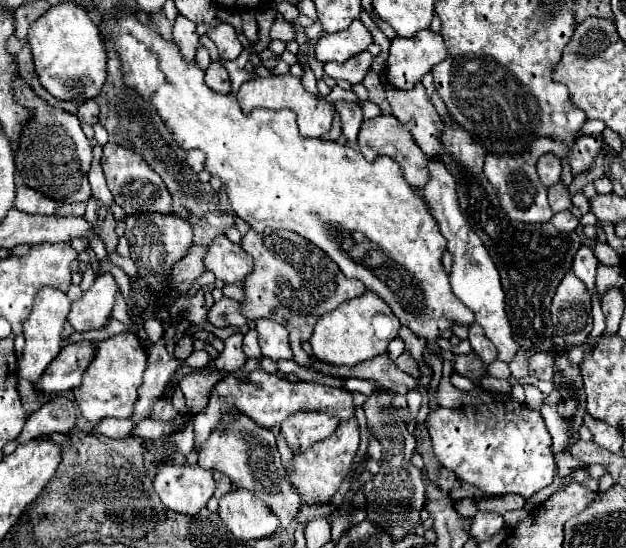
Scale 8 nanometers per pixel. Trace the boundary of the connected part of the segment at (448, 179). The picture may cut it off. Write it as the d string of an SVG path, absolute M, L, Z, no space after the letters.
M429 158L427 170L431 172L431 180L427 182L427 186L423 186L423 196L427 198L427 202L431 206L431 214L437 220L439 230L447 240L447 250L453 254L453 268L449 272L451 288L453 288L455 296L475 314L475 320L477 320L477 324L483 326L487 338L497 346L499 360L511 362L519 350L519 344L511 338L511 326L509 326L509 320L505 314L505 294L501 288L499 272L497 272L487 248L483 246L481 238L471 230L471 226L467 226L467 220L463 218L463 214L459 210L453 176L447 172L447 168L443 166L443 162L439 158Z

